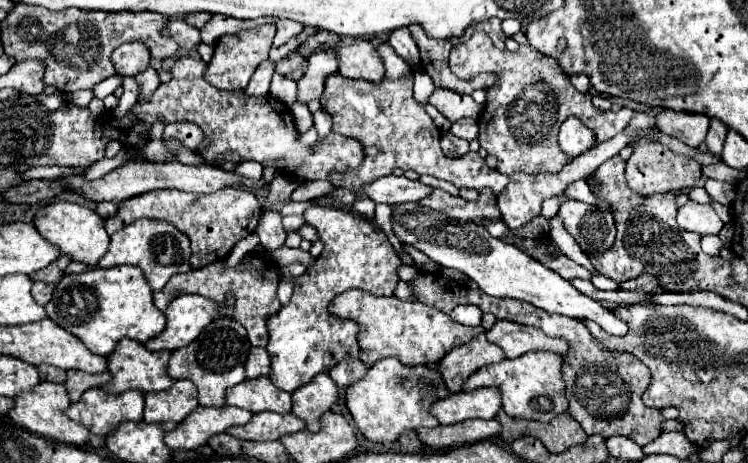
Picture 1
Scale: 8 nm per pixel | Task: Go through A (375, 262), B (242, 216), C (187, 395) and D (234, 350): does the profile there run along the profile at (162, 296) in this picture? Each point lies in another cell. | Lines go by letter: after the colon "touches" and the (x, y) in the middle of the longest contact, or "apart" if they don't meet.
A: touches (266, 325)
B: touches (209, 264)
C: apart
D: touches (241, 325)

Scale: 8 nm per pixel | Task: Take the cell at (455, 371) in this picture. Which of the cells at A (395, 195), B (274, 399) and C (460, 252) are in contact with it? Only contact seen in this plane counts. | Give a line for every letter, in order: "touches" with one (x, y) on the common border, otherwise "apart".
A: apart
B: apart
C: apart

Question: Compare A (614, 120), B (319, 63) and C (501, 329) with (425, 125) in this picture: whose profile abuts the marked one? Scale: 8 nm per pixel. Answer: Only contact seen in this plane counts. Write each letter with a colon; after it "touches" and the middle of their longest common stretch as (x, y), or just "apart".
A: touches (503, 173)
B: touches (325, 83)
C: apart

